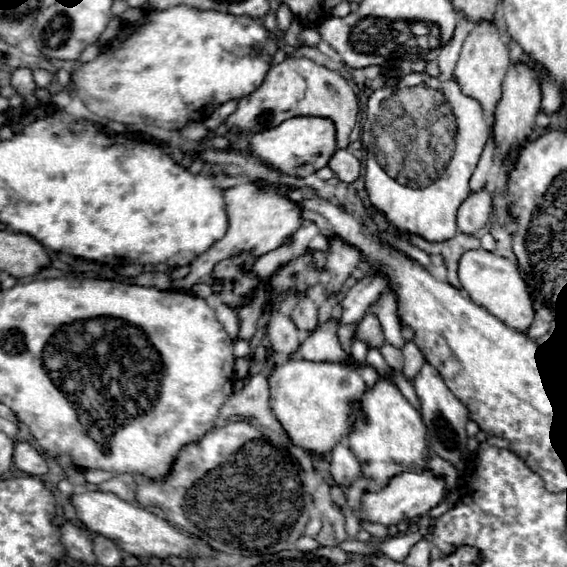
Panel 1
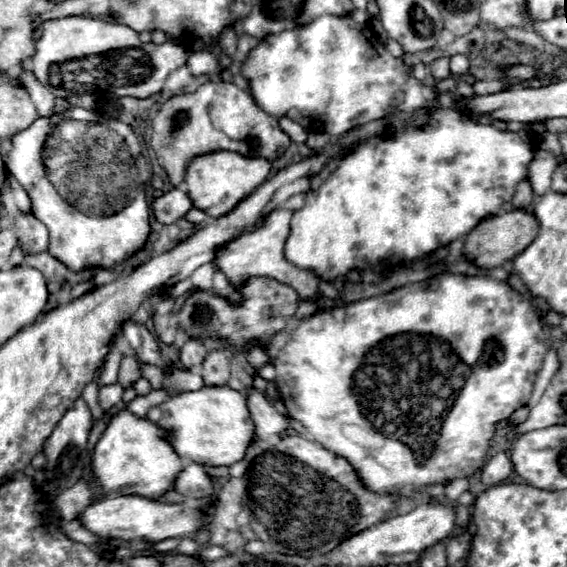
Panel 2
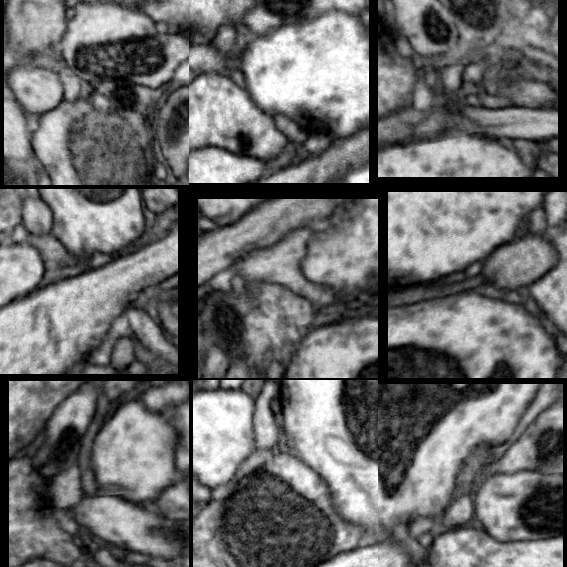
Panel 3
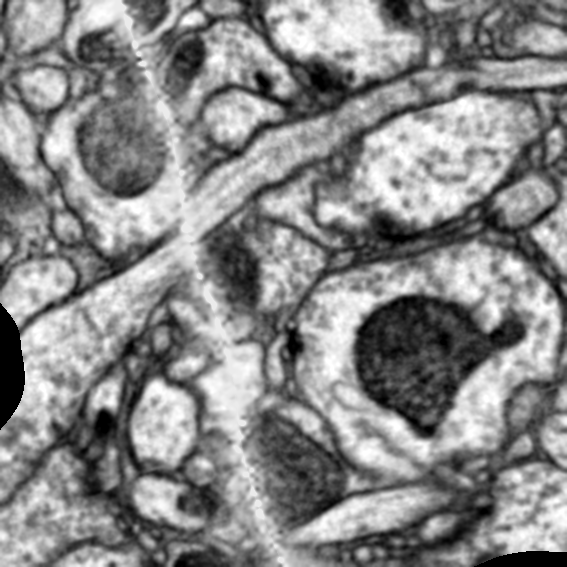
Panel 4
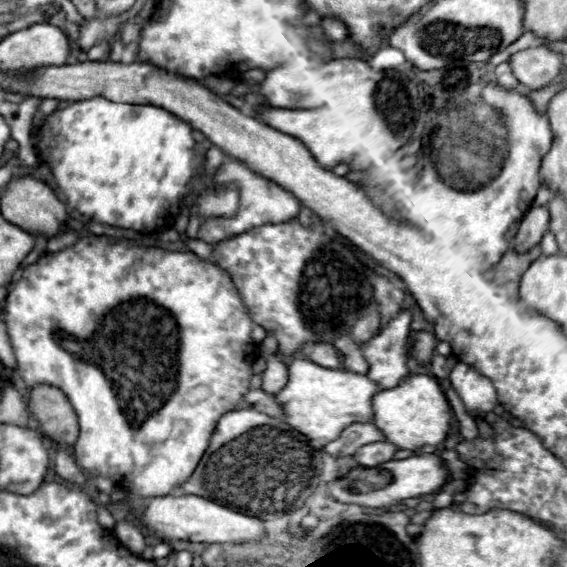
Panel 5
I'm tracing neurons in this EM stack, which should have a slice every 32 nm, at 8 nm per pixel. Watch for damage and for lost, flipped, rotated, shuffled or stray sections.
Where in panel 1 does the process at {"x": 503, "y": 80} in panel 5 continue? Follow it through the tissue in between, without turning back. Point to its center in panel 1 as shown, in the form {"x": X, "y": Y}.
{"x": 449, "y": 55}

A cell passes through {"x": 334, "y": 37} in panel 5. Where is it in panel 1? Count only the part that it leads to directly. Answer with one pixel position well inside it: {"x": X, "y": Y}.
{"x": 284, "y": 16}

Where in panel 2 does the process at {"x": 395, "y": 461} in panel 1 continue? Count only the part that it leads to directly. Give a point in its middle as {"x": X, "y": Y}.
{"x": 134, "y": 458}

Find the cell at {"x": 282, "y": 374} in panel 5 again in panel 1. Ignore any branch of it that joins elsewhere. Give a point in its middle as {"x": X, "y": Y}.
{"x": 252, "y": 403}

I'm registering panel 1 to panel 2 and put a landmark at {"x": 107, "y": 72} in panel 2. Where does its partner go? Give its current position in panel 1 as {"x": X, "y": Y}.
{"x": 388, "y": 41}

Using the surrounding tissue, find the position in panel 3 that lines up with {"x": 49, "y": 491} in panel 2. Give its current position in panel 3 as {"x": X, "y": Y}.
{"x": 44, "y": 475}

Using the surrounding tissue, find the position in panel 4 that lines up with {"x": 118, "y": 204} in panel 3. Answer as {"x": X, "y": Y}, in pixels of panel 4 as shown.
{"x": 155, "y": 189}

